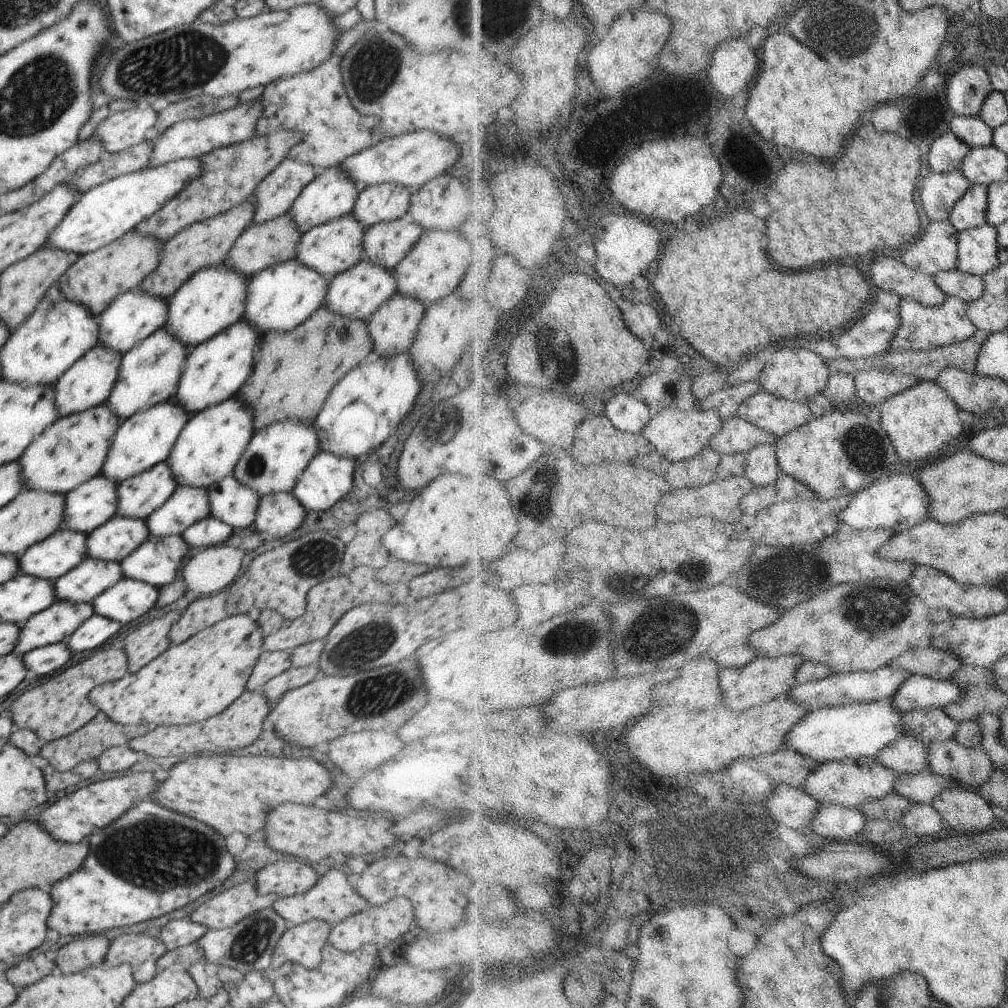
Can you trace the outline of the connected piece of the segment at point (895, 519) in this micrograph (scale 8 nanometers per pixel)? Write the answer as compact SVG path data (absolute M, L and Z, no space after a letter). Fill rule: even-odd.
M911 472L891 474L878 480L871 488L858 493L854 502L840 514L840 522L854 529L888 528L902 533L916 527L916 524L928 518L930 498L924 490L923 482L911 476Z

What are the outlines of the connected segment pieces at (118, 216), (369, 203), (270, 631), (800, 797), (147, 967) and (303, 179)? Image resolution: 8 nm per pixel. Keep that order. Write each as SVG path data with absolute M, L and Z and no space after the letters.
M202 156L191 157L171 161L161 166L147 167L114 178L82 193L62 223L53 229L45 246L57 247L82 256L111 244L136 229L138 224L156 215L156 212L172 201L173 197L179 196L189 183L200 179L205 172L201 158Z
M400 184L364 186L360 189L352 214L364 228L391 222L408 215L412 196L413 190Z
M332 578L328 582L314 586L306 597L308 604L305 614L295 620L283 618L279 613L265 609L258 618L258 624L262 630L263 651L286 651L290 653L305 643L312 643L319 639L325 640L338 620L352 609L352 594L346 594L350 590L352 590L352 584L348 578Z
M780 784L768 802L776 822L798 830L812 826L822 808L822 802L812 798L804 787L794 788L790 784Z
M127 933L118 936L108 947L103 966L128 963L137 983L149 982L157 973L157 960L166 952L160 937L146 933Z
M285 157L260 182L252 195L257 202L252 223L262 223L289 212L302 190L317 178L317 171L307 163Z

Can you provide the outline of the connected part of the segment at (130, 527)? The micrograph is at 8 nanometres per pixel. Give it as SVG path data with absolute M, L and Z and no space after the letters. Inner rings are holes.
M117 515L89 534L87 557L122 561L150 537L146 519Z

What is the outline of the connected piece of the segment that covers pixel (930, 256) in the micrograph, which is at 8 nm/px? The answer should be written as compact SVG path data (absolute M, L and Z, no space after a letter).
M949 220L932 221L918 240L903 251L902 259L910 268L916 268L931 276L940 272L954 270L959 265L959 232Z

